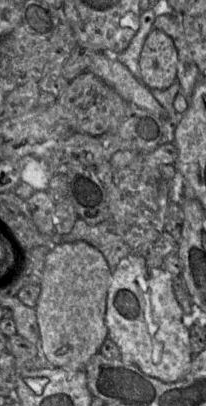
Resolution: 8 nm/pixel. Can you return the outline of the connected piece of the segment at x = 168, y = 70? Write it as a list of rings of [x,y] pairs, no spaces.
[[[152,29],[144,42],[140,58],[142,83],[149,89],[165,90],[177,79],[178,51],[170,36]]]

